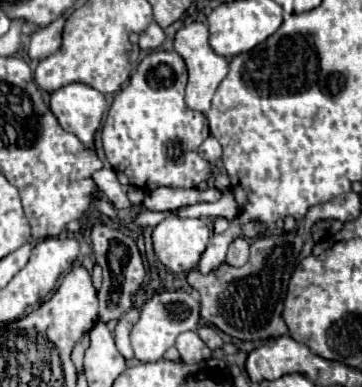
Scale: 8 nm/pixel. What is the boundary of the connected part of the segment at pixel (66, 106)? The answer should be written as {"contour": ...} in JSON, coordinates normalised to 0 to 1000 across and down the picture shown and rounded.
{"contour":[[[196,214],[141,240],[135,276],[180,339],[213,349],[235,380],[262,375],[262,344],[296,287],[279,235],[235,214]]]}

